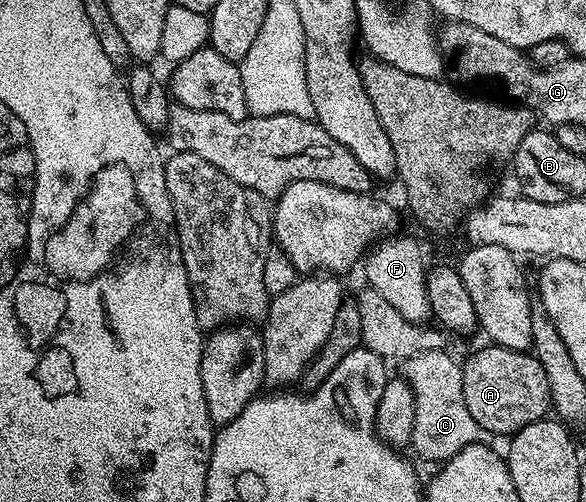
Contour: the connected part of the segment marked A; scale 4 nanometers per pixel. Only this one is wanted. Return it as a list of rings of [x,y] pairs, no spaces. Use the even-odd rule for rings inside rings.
[[[490,343],[489,348],[481,348],[470,354],[461,364],[463,374],[463,402],[467,402],[467,410],[471,410],[471,418],[483,426],[486,434],[493,432],[497,436],[512,437],[514,432],[523,430],[523,426],[531,426],[531,422],[539,422],[550,415],[551,390],[548,388],[547,374],[536,356],[529,352],[516,352]]]

